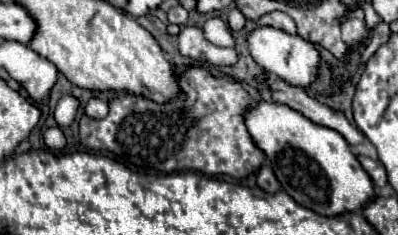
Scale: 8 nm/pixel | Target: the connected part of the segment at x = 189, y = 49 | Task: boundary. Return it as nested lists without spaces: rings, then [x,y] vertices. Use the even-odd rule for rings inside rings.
[[[182,27],[180,35],[178,35],[178,49],[184,57],[190,57],[192,61],[206,61],[216,67],[236,63],[234,49],[224,49],[224,47],[212,45],[198,27]]]

